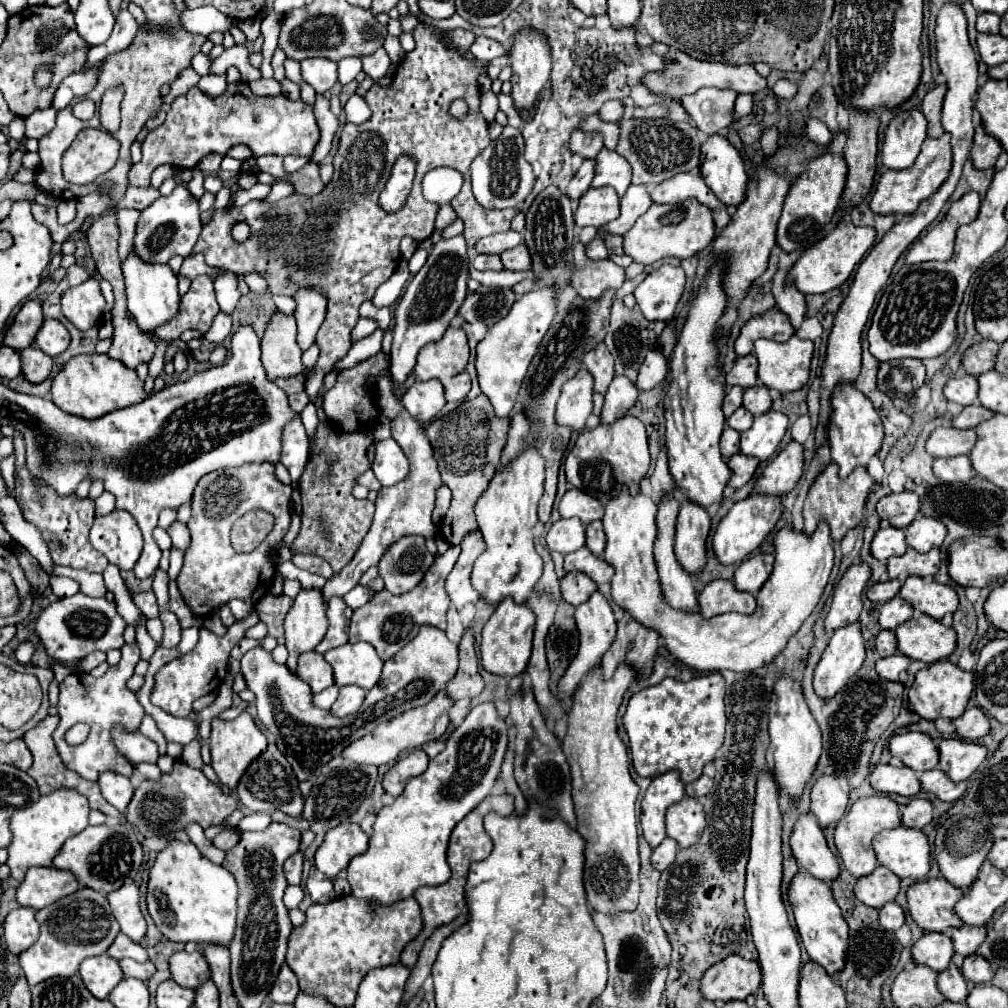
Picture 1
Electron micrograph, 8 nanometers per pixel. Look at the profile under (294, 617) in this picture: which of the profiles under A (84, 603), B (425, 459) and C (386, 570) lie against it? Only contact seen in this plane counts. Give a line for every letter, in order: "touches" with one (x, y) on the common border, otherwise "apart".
A: apart
B: touches (322, 596)
C: apart

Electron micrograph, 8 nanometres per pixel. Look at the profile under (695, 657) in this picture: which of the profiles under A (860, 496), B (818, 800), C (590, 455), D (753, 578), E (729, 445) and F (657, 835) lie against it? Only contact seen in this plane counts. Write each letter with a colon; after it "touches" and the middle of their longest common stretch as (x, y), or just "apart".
A: touches (817, 526)
B: apart
C: touches (619, 493)
D: touches (769, 575)
E: apart
F: apart

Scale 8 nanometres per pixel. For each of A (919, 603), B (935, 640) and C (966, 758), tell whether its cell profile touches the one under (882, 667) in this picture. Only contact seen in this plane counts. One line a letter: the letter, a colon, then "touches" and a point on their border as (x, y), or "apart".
A: apart
B: touches (905, 654)
C: apart

